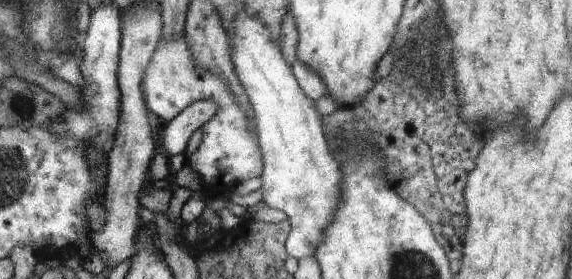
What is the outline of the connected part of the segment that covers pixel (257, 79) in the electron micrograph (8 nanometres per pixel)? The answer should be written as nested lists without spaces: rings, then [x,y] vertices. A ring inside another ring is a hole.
[[[244,18],[239,21],[236,38],[232,40],[231,58],[236,66],[240,83],[245,87],[256,116],[256,136],[262,152],[263,170],[260,176],[263,189],[263,202],[269,208],[283,210],[290,222],[286,238],[286,253],[289,257],[301,260],[313,257],[340,205],[342,170],[326,141],[322,117],[315,103],[301,90],[292,68],[284,61],[280,50],[268,37],[268,33],[257,20]]]

